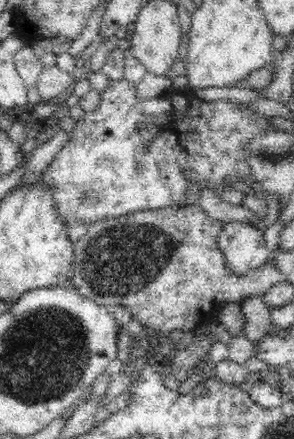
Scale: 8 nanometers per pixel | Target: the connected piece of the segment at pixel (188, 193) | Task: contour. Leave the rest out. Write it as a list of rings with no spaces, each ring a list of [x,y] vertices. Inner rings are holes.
[[[125,78],[111,81],[101,94],[99,106],[78,120],[67,146],[59,150],[40,177],[41,185],[53,191],[55,211],[67,226],[79,220],[89,226],[101,219],[167,205],[197,205],[199,189],[211,189],[215,184],[230,186],[229,178],[240,178],[250,186],[258,186],[242,152],[244,144],[257,135],[277,129],[266,122],[264,116],[255,115],[248,105],[225,99],[207,102],[197,96],[174,93],[139,99],[135,95],[135,85]]]

